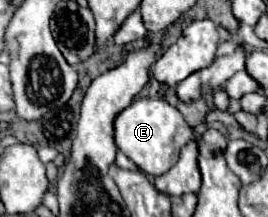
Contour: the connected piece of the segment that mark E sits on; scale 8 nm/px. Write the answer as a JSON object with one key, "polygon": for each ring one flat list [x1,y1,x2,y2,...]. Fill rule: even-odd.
{"polygon":[[148,97,134,99,132,105,116,117,114,127,116,127,114,139,118,149,130,161,134,161,142,173,156,177,172,169,178,161,180,149,194,139,194,131,184,121,182,113,164,99,148,99]]}

